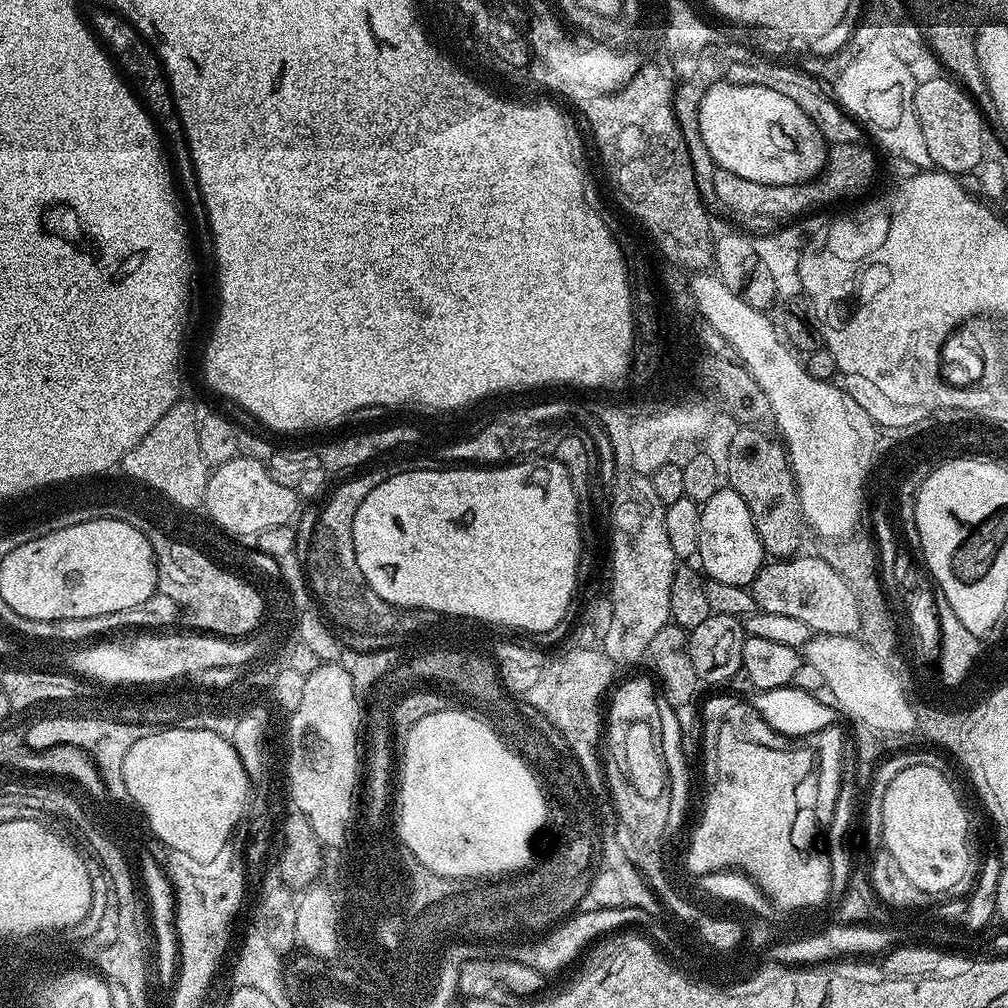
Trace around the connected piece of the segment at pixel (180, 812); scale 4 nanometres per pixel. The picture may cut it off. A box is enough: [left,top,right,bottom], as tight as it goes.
[124,726,250,864]

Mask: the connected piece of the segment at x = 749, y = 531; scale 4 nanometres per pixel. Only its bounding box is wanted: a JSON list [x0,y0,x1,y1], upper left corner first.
[698,486,766,588]

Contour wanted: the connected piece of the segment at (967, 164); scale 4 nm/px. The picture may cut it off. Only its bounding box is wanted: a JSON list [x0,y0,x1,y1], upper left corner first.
[914,74,986,178]

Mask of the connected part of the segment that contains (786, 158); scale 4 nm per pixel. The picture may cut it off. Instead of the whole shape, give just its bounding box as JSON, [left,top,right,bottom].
[701,83,828,186]

